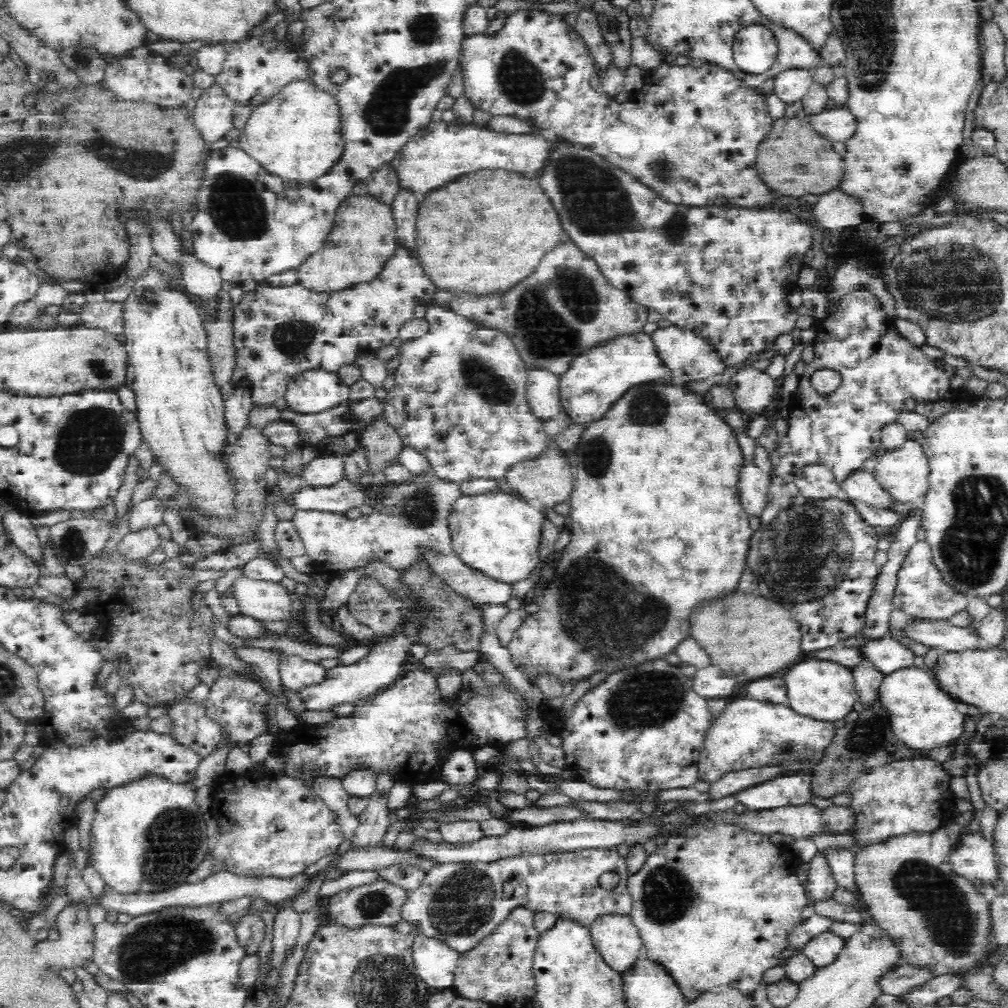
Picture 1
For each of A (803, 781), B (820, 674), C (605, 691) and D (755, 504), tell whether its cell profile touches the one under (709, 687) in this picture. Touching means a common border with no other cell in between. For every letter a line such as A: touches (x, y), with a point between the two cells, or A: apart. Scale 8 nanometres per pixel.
A: apart
B: apart
C: touches (695, 690)
D: apart

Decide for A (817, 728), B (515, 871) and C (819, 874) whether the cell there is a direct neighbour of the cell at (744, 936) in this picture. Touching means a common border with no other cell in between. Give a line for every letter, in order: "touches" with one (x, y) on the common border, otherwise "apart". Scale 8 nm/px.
A: apart
B: touches (629, 895)
C: touches (805, 889)

